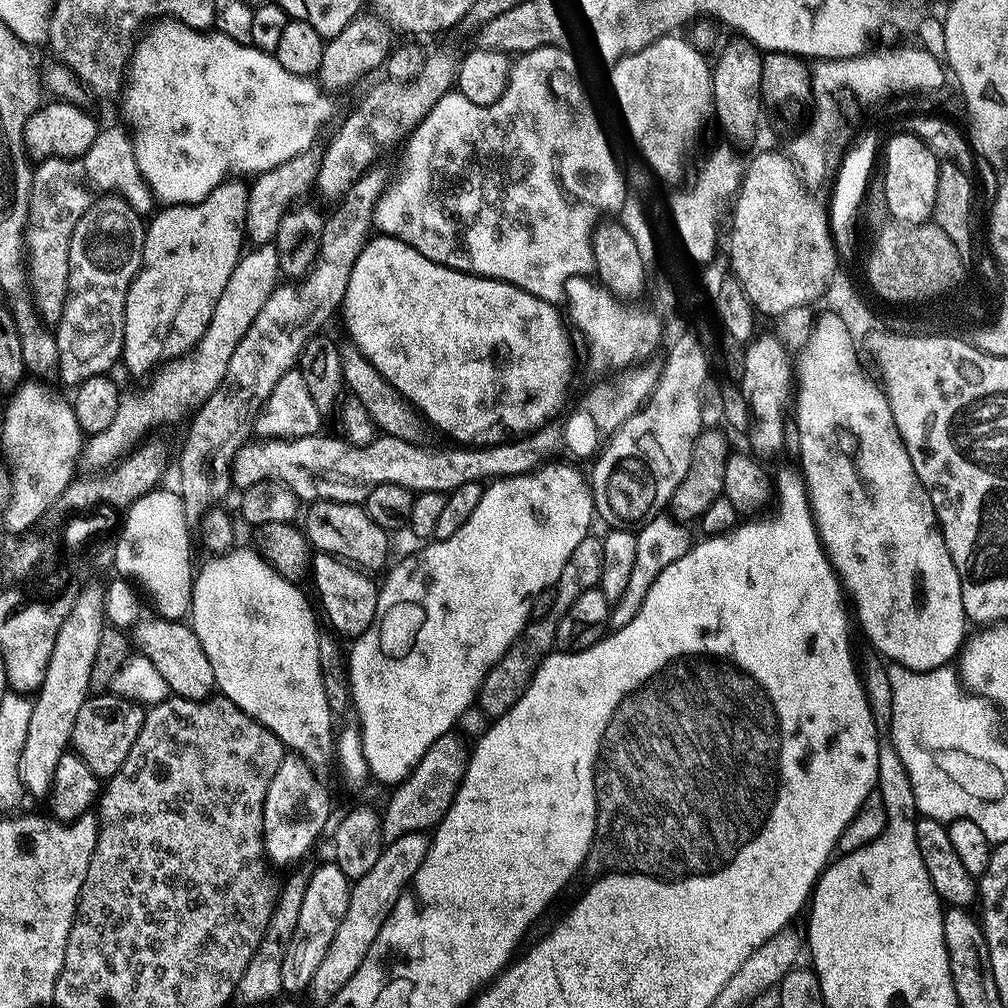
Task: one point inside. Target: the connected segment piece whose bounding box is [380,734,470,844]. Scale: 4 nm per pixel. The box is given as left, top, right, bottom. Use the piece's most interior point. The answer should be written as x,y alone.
426,795

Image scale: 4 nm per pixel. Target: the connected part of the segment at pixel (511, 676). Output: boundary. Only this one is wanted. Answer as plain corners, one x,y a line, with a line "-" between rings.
589,534
586,538
582,538
582,542
578,542
578,546
574,546
574,554
570,554
570,559
566,561
566,566
562,566
562,574
558,578
558,582
554,585
552,592
552,605
550,610
542,618
537,620
529,619
528,625
520,631
520,636
508,647
504,657
486,674
484,681
480,684
478,693
478,708
488,715
488,718
501,716
506,710
510,710
510,706
514,706
514,702
518,702
520,695
526,690
526,686
532,680
532,675
536,672
536,668
544,657
553,651
556,643
556,627
562,618
562,614
566,614
566,610
570,610
570,606
578,598
578,594
582,594
586,590
597,587
600,583
600,575
602,574
602,539
599,535

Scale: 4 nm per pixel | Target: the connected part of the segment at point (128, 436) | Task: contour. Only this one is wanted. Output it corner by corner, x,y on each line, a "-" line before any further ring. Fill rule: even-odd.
275,243
252,246
249,249
249,252
247,249
241,255
240,261
234,266
234,274
230,274
226,281
226,290
222,290
222,298
218,298
218,306
214,306
210,326
206,334
202,334
194,351
183,361
167,367
164,370
166,372
161,377
156,377
154,384
141,396
121,395
114,422
110,422
106,430
87,437
83,457
86,464
88,460
89,469
102,470
114,464
138,444
150,428
166,424
175,416
182,415
190,400
203,401
222,382
226,366
230,366
230,357
234,355
234,346
242,342
246,330
250,330
250,322
254,322
258,310
262,310
266,298
270,298
282,276
280,256
276,253

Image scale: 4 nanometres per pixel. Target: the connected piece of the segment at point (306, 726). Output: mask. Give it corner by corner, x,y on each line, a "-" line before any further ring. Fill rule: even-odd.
237,546
225,556
207,557
208,561
195,573
194,579
191,581
192,601
190,607
190,627
194,630
194,634
198,634
198,642
202,642
202,650
206,650
206,658
210,658
210,666
218,669
216,678
216,686
219,695
224,696
230,702
234,702
234,706
238,706
238,710
242,710
250,718
254,718
262,726
266,726
266,730
272,733
284,743
285,749
289,753
295,754
307,765
318,770
323,764
332,764
336,754
336,735
332,721
332,714
329,703
326,702
326,693
323,689
322,670
319,666
319,642
322,632
316,629
316,618
312,614
311,608
306,604
303,596
296,590
297,585
293,581
287,580
275,571
267,560
262,558
259,551
243,546

